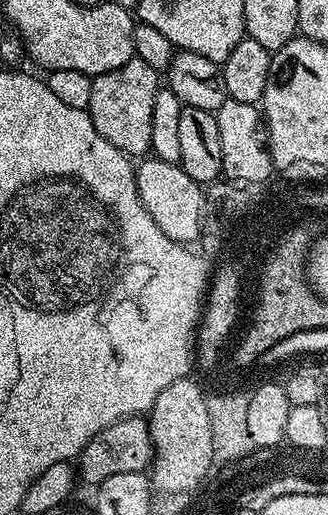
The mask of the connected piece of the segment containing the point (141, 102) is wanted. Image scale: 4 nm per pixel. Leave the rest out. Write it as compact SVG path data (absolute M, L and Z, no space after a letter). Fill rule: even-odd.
M136 58L119 66L119 70L93 77L91 102L87 109L91 122L95 122L95 130L99 130L111 146L123 150L130 158L144 157L150 151L151 106L155 106L155 94L159 87L157 80L158 72L147 66L147 62Z

